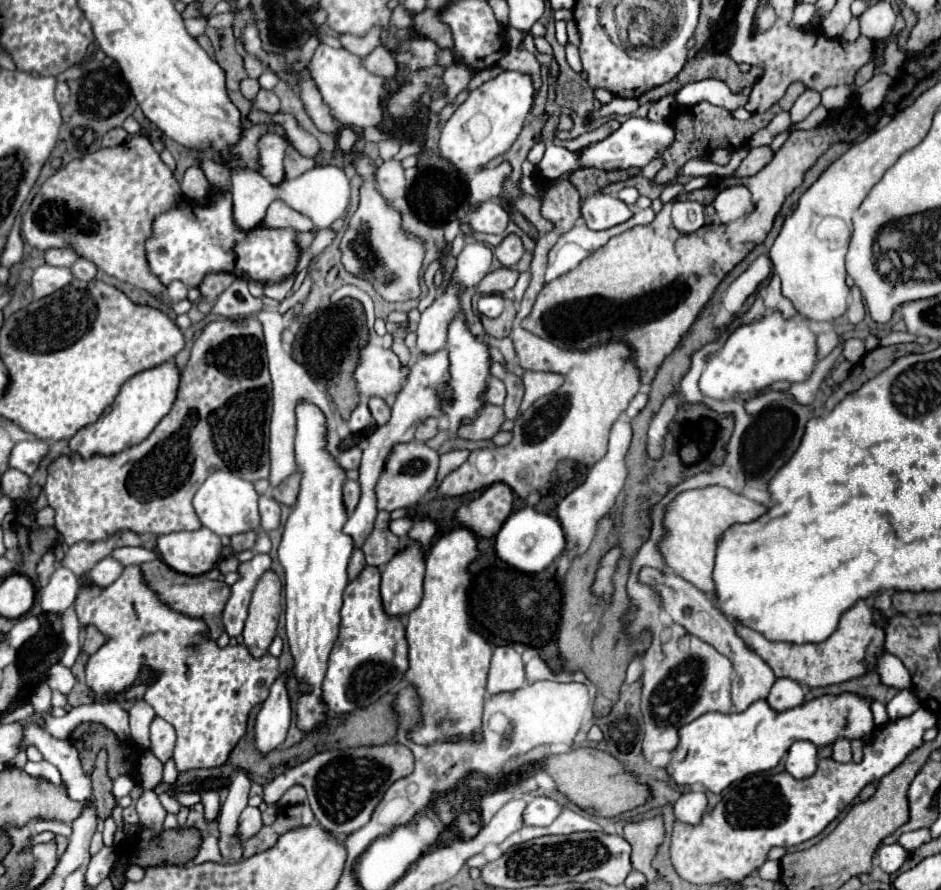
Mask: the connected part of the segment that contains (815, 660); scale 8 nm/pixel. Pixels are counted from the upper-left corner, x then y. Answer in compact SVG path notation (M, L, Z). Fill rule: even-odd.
M861 600L849 612L845 612L845 616L841 616L841 628L837 628L837 632L821 644L771 642L765 640L765 636L761 636L759 632L749 632L749 628L741 628L741 624L737 624L737 634L773 668L777 678L791 678L807 688L819 688L819 686L847 682L871 670L875 666L877 654L881 652L883 624L885 620L869 606L869 602ZM877 620L879 624L873 624Z

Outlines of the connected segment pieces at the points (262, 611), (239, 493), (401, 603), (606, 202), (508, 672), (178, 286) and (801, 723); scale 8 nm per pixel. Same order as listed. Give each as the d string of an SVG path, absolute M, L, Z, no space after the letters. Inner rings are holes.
M273 570L265 572L253 590L249 616L243 628L243 644L253 658L267 654L269 644L277 634L281 616L281 582Z
M215 470L201 484L193 496L193 508L203 526L213 530L217 536L233 536L259 528L259 510L257 510L257 492L251 482L223 470Z
M407 542L381 572L383 610L391 618L407 616L421 602L425 554L415 542Z
M599 192L585 200L581 198L579 206L581 206L581 216L591 230L607 230L633 216L631 208L625 202L621 202L615 196Z
M513 644L497 646L493 650L487 694L495 696L501 692L515 692L525 686L525 666L521 662L521 654Z
M173 282L173 284L169 284L169 288L167 288L167 296L169 296L171 302L185 300L185 298L187 298L187 288L185 288L185 284L181 284L181 282Z
M855 694L821 696L789 712L773 712L765 700L753 702L745 712L721 714L707 712L697 720L679 728L679 744L671 752L667 774L679 786L701 784L703 788L719 794L731 782L747 774L771 770L785 756L789 746L797 740L809 740L819 748L833 744L837 738L863 738L875 728L869 700Z

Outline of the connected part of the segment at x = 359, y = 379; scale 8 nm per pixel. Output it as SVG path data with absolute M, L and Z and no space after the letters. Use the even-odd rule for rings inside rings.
M382 337L379 338L381 344L377 344L377 340L368 340L359 350L359 362L353 372L357 394L363 398L395 396L409 372L409 368L401 366L399 358L392 351L383 348Z

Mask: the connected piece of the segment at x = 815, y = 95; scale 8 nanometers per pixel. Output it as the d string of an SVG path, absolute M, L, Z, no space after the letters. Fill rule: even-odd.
M805 90L797 100L795 100L795 104L793 104L793 108L789 110L789 114L791 114L791 122L795 124L795 122L801 122L801 120L805 120L817 106L821 104L821 92L817 92L817 90Z

